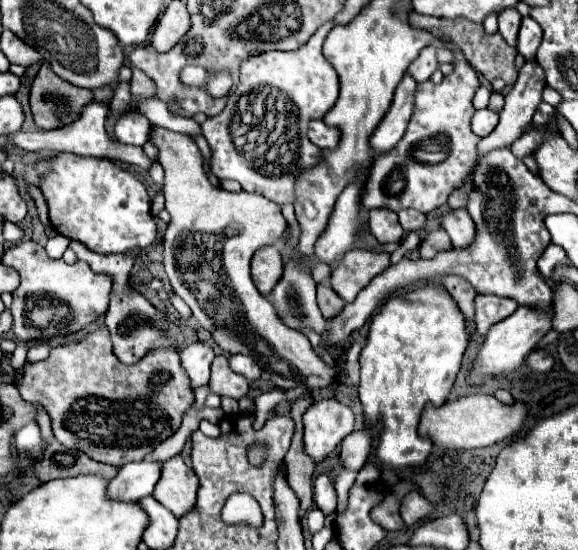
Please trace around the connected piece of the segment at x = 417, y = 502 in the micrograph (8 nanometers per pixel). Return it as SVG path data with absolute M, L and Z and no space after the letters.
M409 492L405 500L401 502L401 518L407 526L413 526L421 520L427 520L433 512L433 506L419 494L419 492Z

